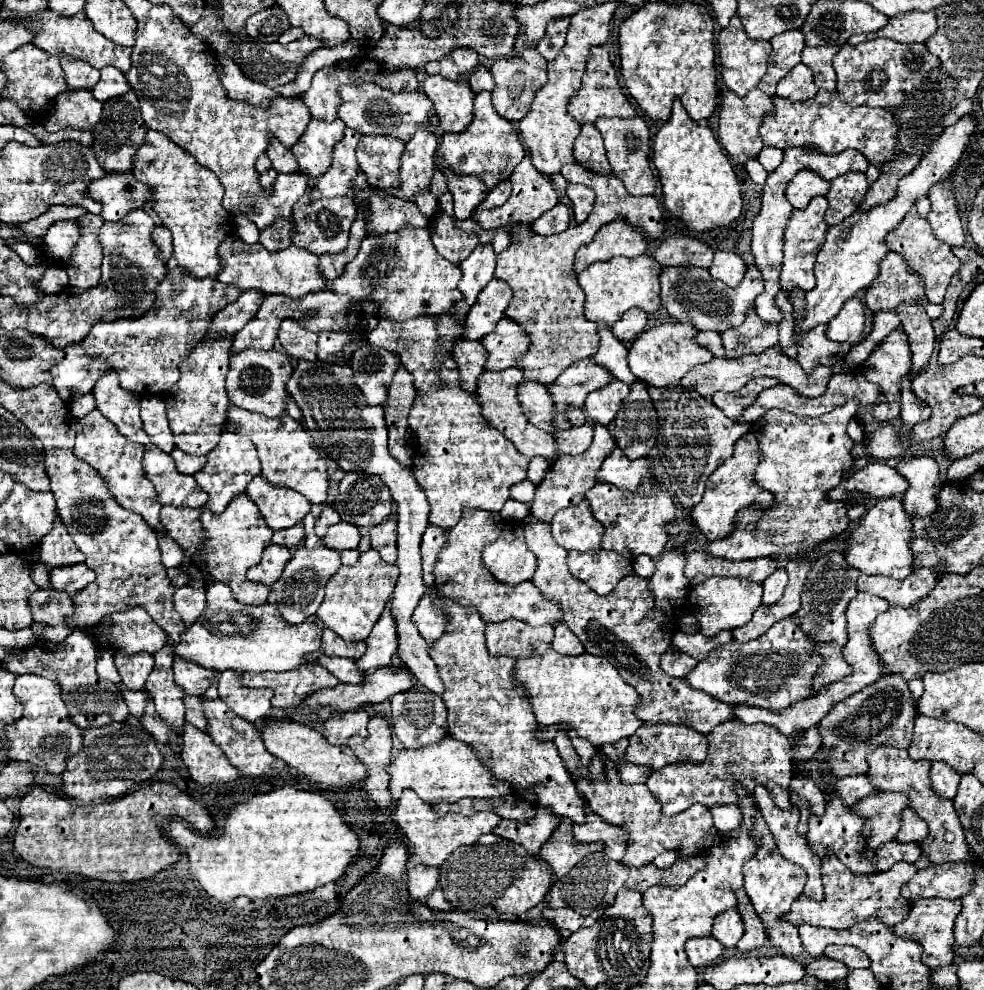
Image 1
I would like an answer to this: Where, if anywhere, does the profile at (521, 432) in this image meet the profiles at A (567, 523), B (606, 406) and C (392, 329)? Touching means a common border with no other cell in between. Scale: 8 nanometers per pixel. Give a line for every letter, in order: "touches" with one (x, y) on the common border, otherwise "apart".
A: apart
B: apart
C: touches (498, 430)

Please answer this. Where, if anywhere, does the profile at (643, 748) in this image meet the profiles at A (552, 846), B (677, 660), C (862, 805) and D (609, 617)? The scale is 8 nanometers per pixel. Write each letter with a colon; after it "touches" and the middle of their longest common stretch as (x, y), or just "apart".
A: apart
B: apart
C: apart
D: touches (677, 724)

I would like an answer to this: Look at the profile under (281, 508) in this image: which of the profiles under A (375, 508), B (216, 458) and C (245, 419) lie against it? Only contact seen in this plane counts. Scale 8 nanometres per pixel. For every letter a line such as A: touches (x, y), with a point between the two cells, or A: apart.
A: apart
B: touches (249, 482)
C: touches (286, 487)

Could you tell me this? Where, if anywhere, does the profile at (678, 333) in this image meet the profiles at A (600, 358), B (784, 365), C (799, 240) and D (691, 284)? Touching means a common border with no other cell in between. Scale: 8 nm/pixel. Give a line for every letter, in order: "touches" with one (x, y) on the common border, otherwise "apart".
A: touches (628, 365)
B: touches (694, 367)
C: apart
D: touches (689, 323)

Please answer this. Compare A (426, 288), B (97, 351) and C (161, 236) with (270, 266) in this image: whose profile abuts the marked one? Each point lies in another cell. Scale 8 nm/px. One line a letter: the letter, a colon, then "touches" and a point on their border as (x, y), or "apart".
A: touches (297, 298)
B: touches (229, 283)
C: apart

